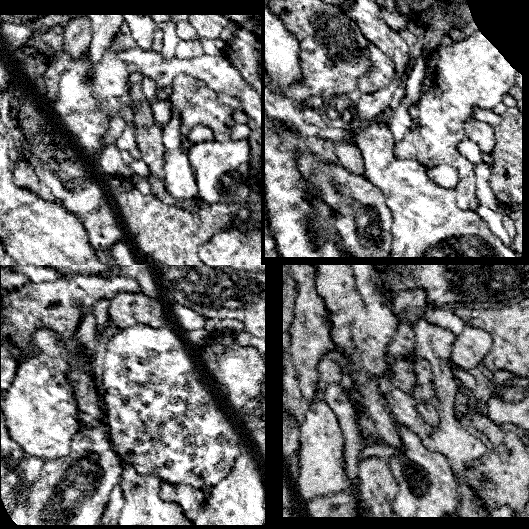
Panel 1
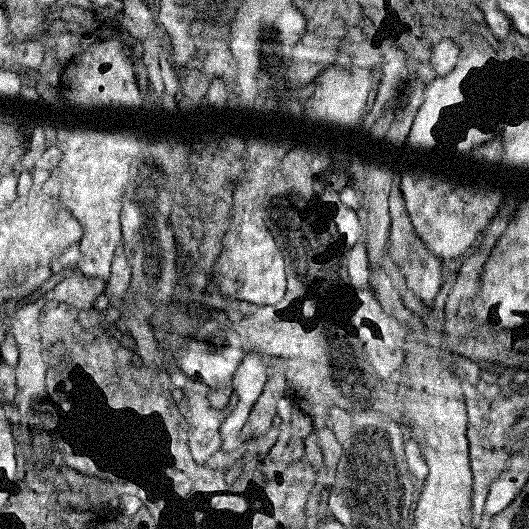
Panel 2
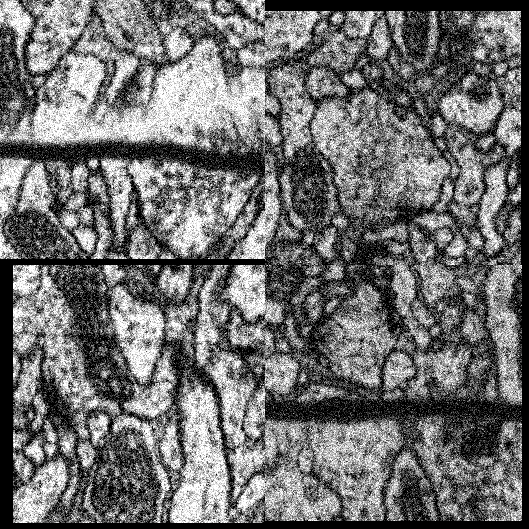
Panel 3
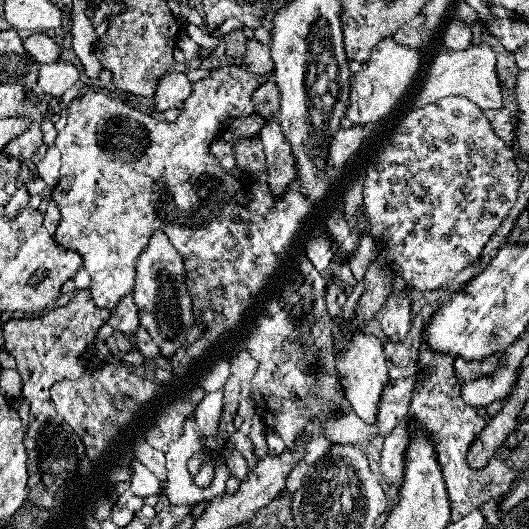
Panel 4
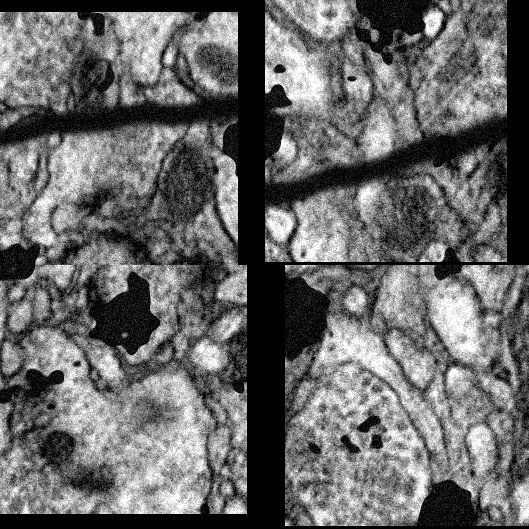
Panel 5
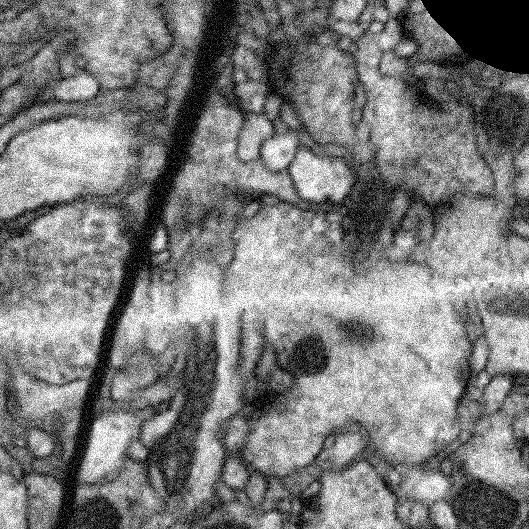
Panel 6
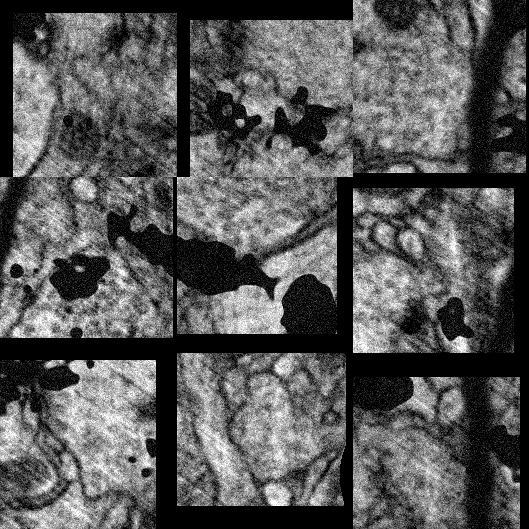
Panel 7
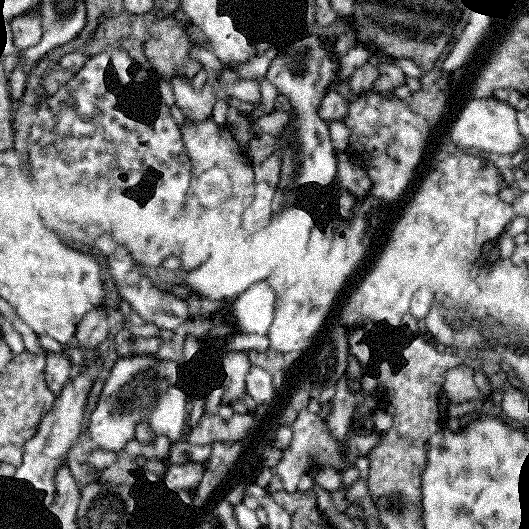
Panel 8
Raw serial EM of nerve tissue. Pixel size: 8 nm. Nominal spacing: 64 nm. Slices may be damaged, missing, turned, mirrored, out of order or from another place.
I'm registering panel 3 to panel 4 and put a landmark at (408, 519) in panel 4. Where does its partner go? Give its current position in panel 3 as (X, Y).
(193, 495)

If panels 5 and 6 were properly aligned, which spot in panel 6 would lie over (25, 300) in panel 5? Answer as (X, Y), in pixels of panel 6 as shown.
(239, 491)

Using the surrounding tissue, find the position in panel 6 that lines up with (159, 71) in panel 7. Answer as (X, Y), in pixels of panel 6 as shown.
(411, 160)

